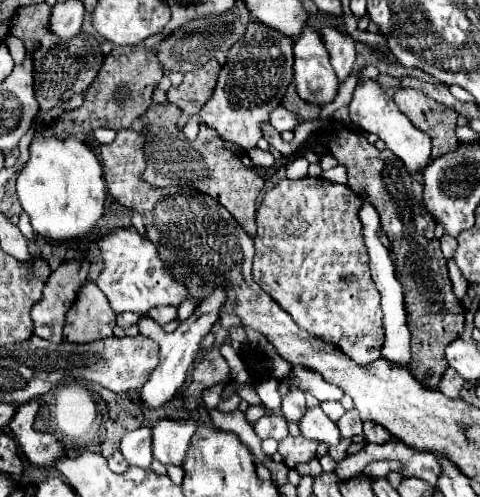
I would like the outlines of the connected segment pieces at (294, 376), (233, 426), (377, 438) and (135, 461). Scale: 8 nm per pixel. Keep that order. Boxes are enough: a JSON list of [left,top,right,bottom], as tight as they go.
[[281,365,344,402],[208,410,270,466],[364,422,392,444],[120,426,152,468]]

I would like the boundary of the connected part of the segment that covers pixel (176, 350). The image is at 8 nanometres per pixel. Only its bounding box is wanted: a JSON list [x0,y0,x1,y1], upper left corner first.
[138,288,226,410]

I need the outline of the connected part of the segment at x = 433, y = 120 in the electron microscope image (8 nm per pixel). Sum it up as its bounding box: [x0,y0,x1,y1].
[394,88,458,160]

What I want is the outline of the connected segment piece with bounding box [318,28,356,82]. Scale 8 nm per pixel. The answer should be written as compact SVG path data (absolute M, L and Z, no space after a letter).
M318 30L318 34L322 36L322 42L330 54L332 66L340 78L340 82L344 82L344 78L352 72L354 66L354 40L348 32L342 30Z

